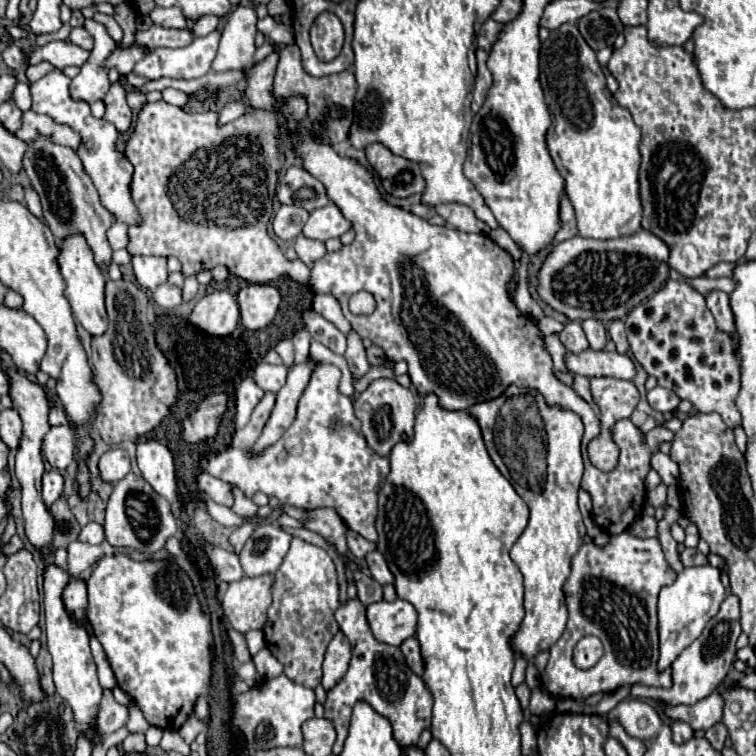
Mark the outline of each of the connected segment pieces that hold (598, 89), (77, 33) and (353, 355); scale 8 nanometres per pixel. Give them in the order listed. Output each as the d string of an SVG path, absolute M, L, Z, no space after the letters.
M563 24L551 32L549 40L541 46L541 86L549 106L552 125L546 134L546 143L559 174L565 180L565 192L575 208L579 234L585 238L617 238L633 234L641 228L641 202L639 202L639 140L641 130L631 114L621 108L609 92L605 92L605 74L595 58L595 52L583 40L575 24Z
M73 28L71 34L69 34L69 40L85 50L91 50L93 48L93 40L91 40L91 34L85 30L85 28Z
M351 330L347 334L347 352L345 352L345 360L349 364L349 370L353 372L355 378L363 376L367 370L369 370L369 362L365 358L365 346L363 346L363 340L361 336Z

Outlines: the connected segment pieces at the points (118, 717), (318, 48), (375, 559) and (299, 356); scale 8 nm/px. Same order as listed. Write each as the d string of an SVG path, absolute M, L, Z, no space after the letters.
M103 690L103 700L99 702L99 716L95 716L95 728L99 728L99 732L103 732L105 736L125 726L125 722L127 708L115 702L111 690Z
M323 12L311 26L311 36L315 36L315 52L319 60L333 60L343 46L343 26L339 18L331 12Z
M377 550L371 552L371 554L367 554L365 560L367 560L367 566L369 566L369 570L371 570L371 576L373 576L379 584L391 584L391 582L395 582L395 576L393 576L391 570L387 568L385 558L383 558Z
M297 330L293 336L293 344L295 344L295 362L305 362L309 356L309 332L307 330Z

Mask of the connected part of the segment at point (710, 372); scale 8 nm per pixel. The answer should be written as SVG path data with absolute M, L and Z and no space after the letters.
M667 280L663 288L625 316L625 330L633 358L649 376L657 378L661 388L673 390L681 400L689 400L697 412L717 412L729 428L741 424L741 416L735 406L735 398L739 394L739 362L733 348L733 336L731 332L719 330L711 310L705 306L705 298L695 288Z

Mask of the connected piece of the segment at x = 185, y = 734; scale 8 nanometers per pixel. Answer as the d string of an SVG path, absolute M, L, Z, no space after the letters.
M193 712L189 718L187 718L187 722L179 728L179 734L181 734L181 738L187 742L187 744L191 744L193 740L195 740L195 736L201 732L201 728L203 728L203 722L197 718L197 714Z

